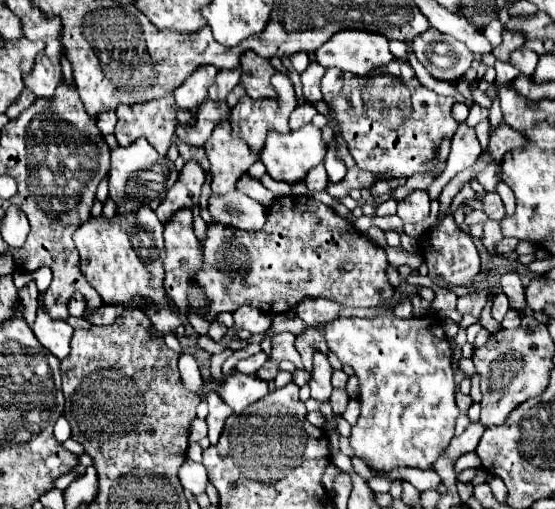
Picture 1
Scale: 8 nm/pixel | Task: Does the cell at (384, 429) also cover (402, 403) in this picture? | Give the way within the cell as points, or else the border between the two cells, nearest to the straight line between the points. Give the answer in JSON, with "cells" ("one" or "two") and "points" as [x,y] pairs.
{"cells":"one","points":[[387,404]]}

